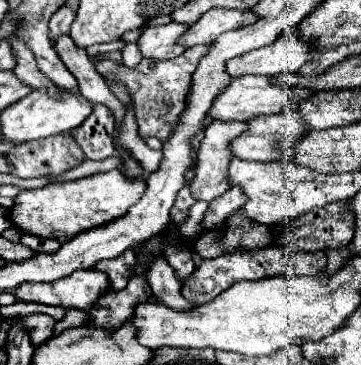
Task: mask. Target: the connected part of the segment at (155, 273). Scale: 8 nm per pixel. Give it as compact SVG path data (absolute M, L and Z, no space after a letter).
M155 255L149 265L145 267L145 275L149 279L153 297L157 303L165 305L165 307L173 307L173 311L189 311L193 307L197 307L195 303L189 303L183 295L181 295L181 281L175 277L173 269L169 267L169 263L165 261L165 257Z

